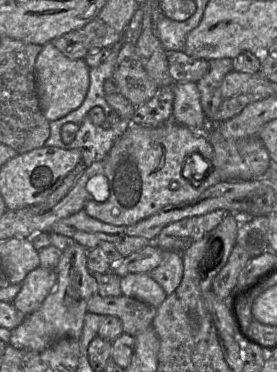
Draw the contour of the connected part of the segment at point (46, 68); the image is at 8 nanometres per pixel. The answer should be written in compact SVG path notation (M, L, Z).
M51 42L41 47L35 61L35 83L41 111L50 122L81 106L89 89L90 68L82 59L71 60L65 57Z

